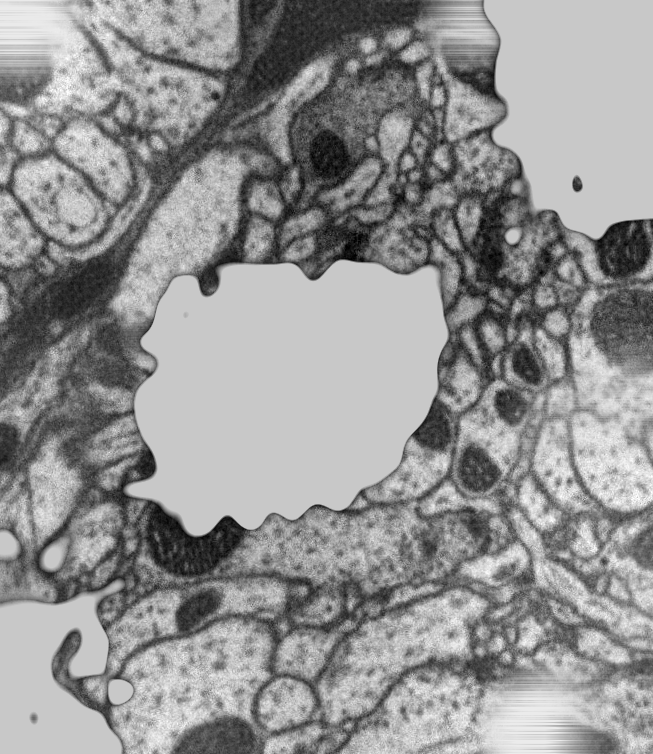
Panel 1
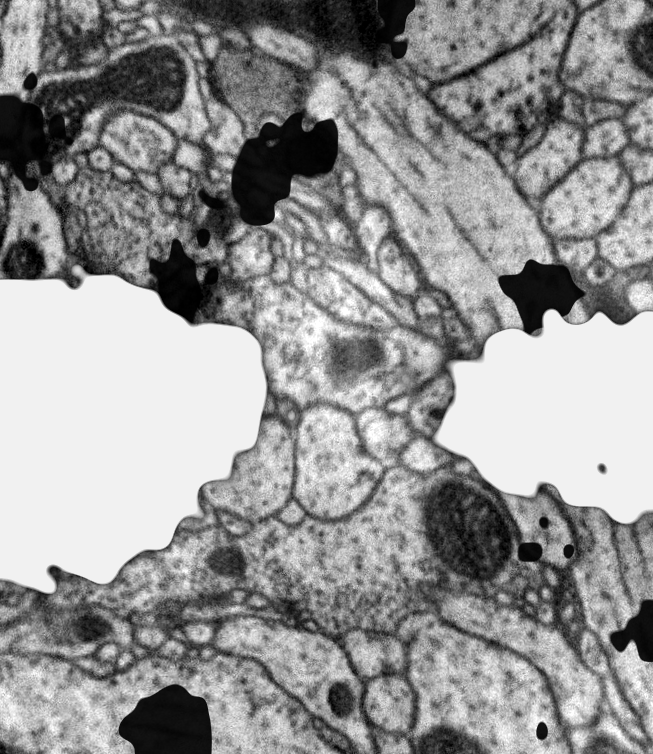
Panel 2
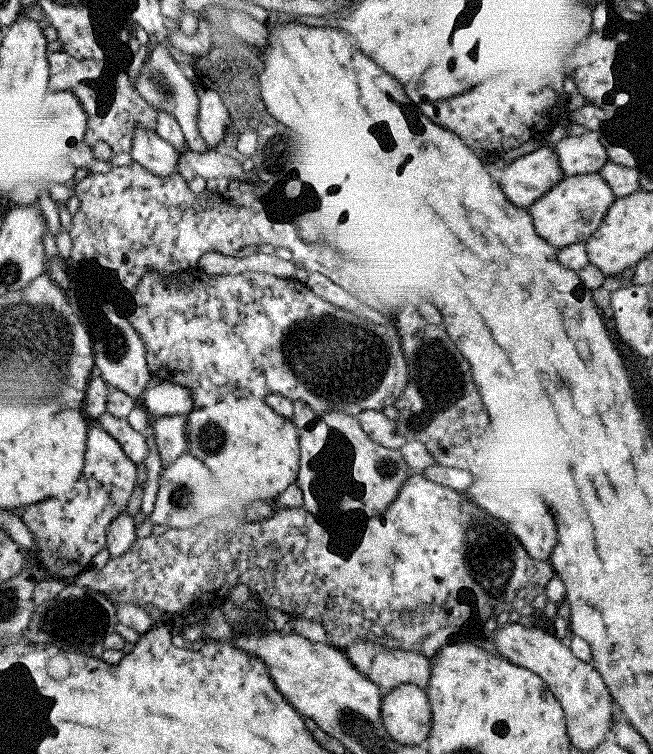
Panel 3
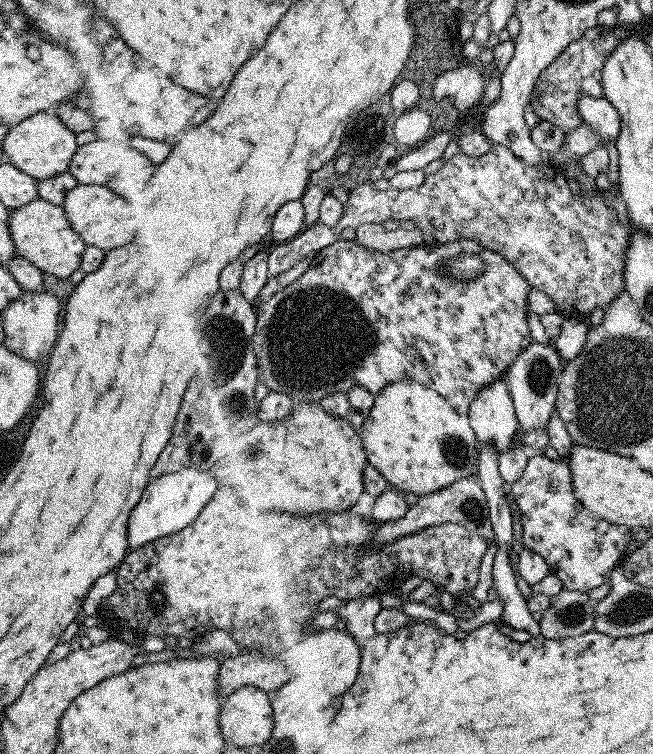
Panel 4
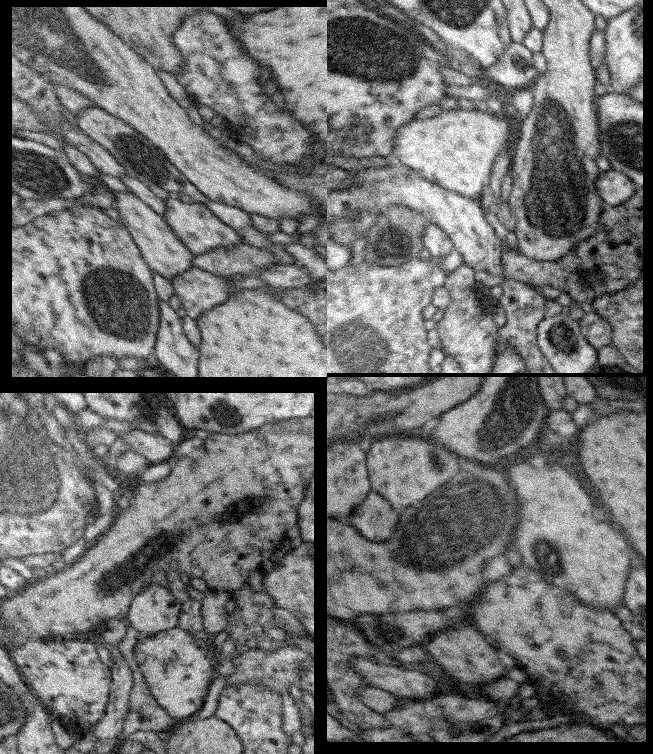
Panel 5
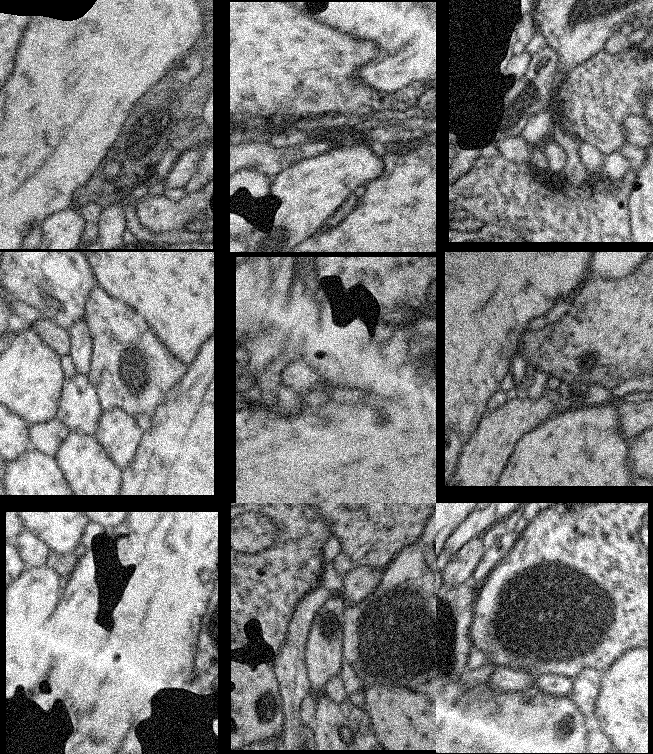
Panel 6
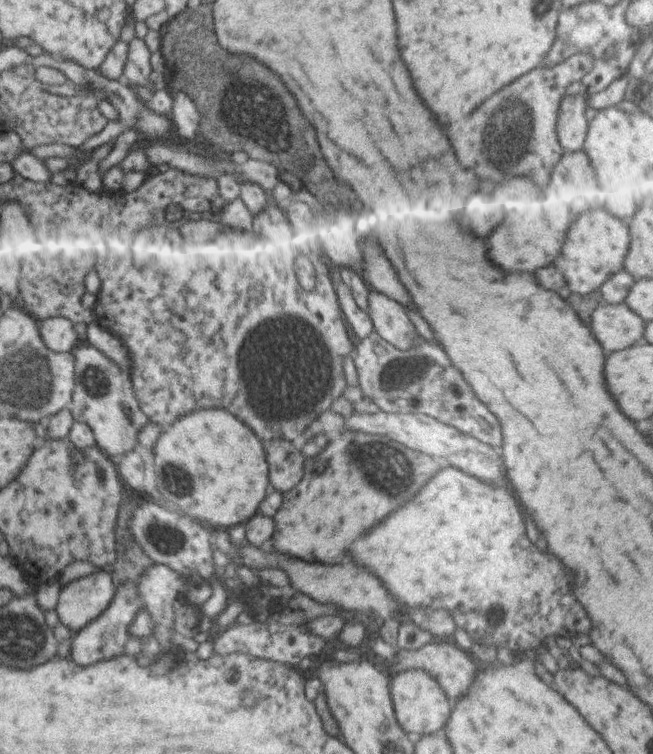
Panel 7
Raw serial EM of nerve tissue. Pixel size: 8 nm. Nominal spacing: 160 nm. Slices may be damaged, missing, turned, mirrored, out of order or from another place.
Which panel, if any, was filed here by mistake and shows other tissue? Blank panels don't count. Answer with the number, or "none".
5

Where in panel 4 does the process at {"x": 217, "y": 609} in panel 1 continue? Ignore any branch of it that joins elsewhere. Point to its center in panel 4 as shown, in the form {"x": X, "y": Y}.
{"x": 28, "y": 732}

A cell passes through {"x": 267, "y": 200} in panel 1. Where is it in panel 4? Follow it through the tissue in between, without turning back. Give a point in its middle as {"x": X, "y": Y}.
{"x": 287, "y": 223}

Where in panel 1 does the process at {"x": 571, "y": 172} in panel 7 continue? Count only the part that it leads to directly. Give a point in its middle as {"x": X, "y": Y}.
{"x": 28, "y": 142}

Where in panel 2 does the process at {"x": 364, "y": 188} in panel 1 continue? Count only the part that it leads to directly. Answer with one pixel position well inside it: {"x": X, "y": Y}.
{"x": 227, "y": 138}

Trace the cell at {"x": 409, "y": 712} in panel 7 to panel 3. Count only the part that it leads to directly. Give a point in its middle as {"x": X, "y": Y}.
{"x": 408, "y": 713}

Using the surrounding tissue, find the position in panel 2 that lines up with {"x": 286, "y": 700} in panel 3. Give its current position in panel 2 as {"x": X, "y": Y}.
{"x": 296, "y": 693}

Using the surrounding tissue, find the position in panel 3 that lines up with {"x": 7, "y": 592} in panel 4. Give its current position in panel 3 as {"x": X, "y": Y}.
{"x": 647, "y": 590}

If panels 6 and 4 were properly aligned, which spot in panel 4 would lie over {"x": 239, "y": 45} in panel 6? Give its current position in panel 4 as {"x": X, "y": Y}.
{"x": 224, "y": 565}

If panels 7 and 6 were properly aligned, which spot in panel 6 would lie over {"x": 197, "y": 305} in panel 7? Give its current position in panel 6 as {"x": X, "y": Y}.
{"x": 238, "y": 562}

